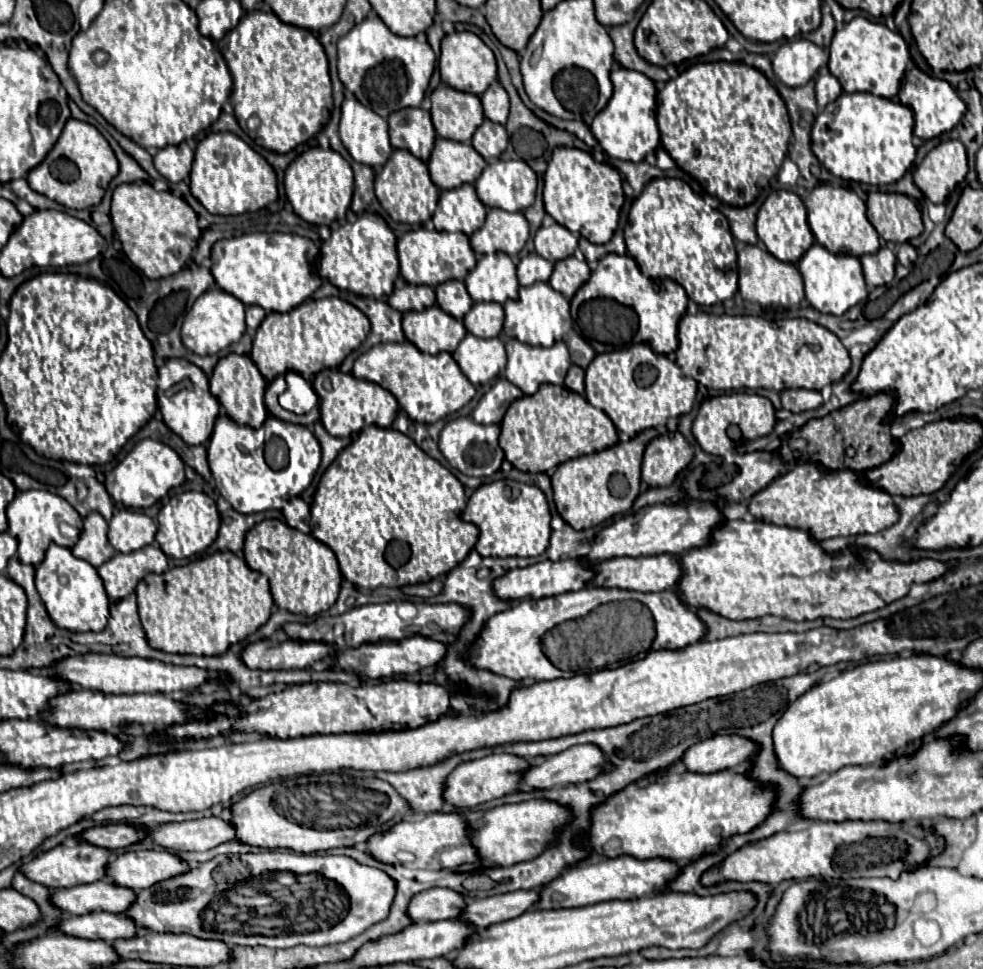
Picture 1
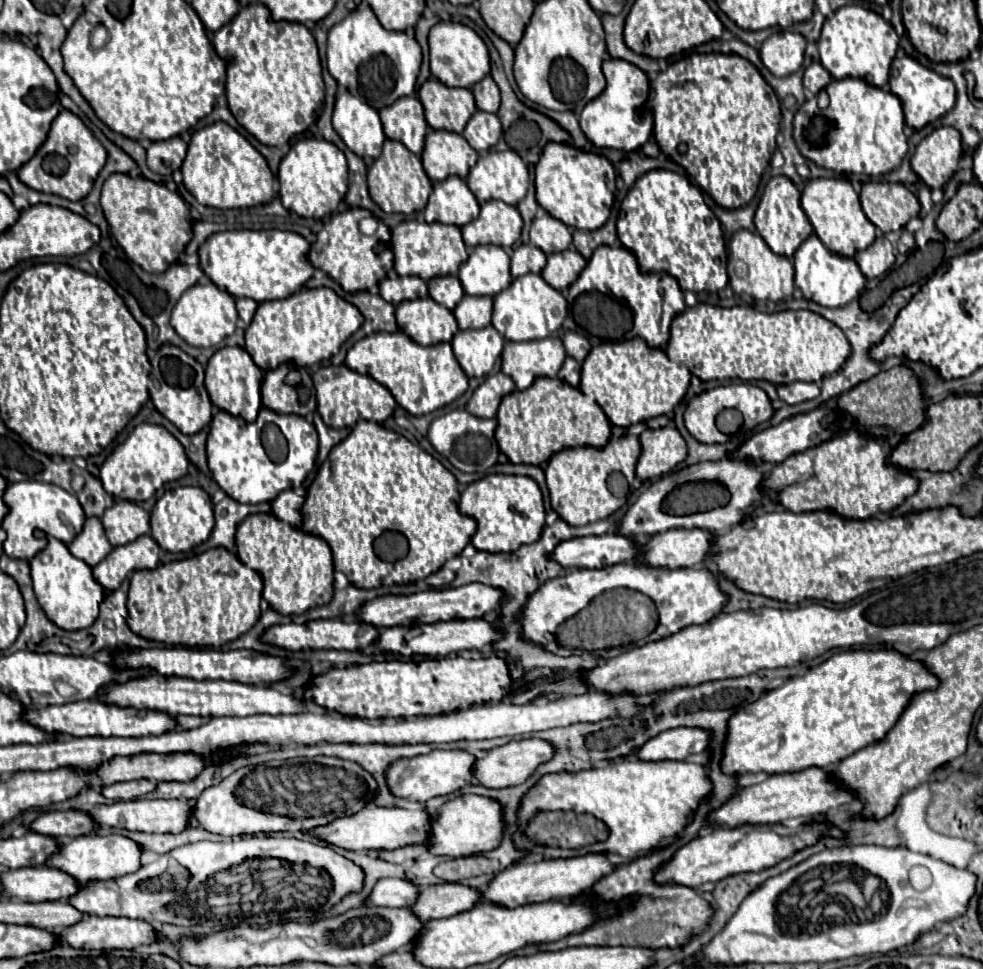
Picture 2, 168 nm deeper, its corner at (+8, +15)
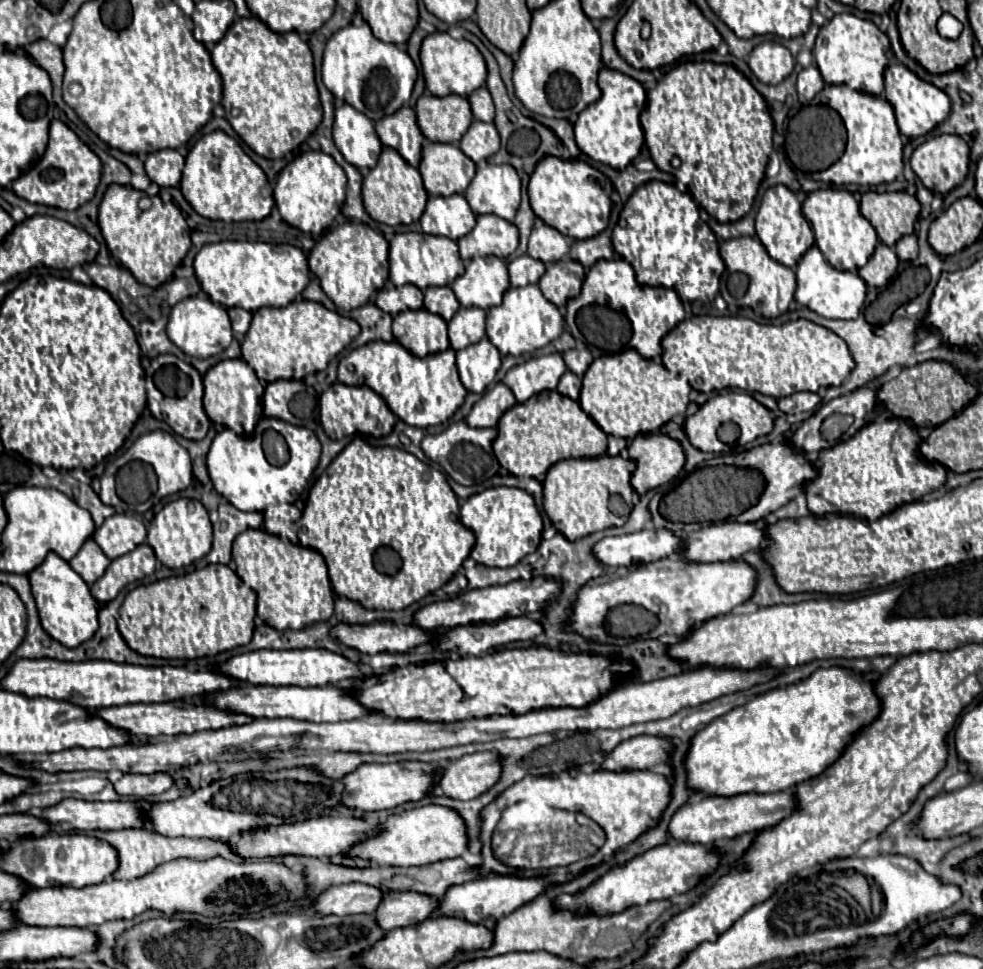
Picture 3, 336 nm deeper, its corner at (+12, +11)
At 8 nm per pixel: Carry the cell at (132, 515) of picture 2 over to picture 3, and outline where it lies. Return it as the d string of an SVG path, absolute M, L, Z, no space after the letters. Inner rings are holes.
M113 514L101 528L97 528L93 540L101 546L107 558L115 560L143 544L147 540L147 528L131 514Z

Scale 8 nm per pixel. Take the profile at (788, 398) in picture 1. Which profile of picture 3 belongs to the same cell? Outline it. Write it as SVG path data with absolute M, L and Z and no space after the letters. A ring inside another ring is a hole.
M795 392L791 396L777 400L777 404L783 414L799 414L799 412L815 410L821 404L821 398L813 392Z

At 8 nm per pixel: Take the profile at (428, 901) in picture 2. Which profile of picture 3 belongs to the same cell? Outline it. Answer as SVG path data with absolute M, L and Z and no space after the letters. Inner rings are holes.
M387 892L375 910L379 928L393 930L423 922L437 910L437 900L417 892Z

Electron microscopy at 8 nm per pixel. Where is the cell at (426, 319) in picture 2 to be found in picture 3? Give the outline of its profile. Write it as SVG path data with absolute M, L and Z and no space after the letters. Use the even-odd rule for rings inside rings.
M425 308L393 316L393 336L417 358L425 358L449 348L447 322Z

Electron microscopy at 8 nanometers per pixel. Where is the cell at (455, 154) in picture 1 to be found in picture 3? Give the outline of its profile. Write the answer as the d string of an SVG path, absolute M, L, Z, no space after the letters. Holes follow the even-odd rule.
M427 142L423 148L423 158L419 166L425 190L433 196L451 196L453 192L463 194L469 186L469 182L475 176L475 164L469 160L455 144L439 144L439 142Z

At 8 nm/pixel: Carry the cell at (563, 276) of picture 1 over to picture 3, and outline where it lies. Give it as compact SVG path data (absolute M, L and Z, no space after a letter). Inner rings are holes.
M565 256L557 264L549 264L545 276L539 280L539 288L543 296L555 306L565 306L567 300L581 292L581 284L585 280L585 270L581 264Z

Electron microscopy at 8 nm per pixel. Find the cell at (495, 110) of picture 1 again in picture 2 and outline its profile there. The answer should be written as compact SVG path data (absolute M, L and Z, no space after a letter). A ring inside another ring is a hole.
M485 76L483 80L479 80L475 86L471 86L473 94L475 94L475 102L479 110L485 112L497 112L499 110L499 86L495 84L495 80L491 76Z

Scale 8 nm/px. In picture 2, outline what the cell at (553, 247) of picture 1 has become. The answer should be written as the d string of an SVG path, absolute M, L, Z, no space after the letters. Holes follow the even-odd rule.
M549 214L533 220L529 236L531 236L531 244L541 248L545 254L567 250L571 244L569 228L561 220Z

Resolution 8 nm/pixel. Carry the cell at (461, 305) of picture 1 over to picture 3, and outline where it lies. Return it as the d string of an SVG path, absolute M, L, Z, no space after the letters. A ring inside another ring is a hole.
M433 286L425 290L425 308L449 322L459 310L459 302L449 286Z

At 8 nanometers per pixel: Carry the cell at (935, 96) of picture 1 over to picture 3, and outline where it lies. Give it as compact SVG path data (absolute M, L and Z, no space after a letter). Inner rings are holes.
M893 64L885 70L885 98L895 110L895 118L897 118L897 126L901 134L909 138L917 138L931 132L949 116L949 110L951 110L951 100L943 90L917 78L903 64Z

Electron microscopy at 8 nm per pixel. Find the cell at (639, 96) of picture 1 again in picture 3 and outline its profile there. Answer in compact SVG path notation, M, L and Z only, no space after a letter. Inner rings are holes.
M603 68L599 72L601 98L585 108L575 122L575 140L583 154L611 168L627 168L643 146L643 128L639 114L645 108L645 88L617 70Z

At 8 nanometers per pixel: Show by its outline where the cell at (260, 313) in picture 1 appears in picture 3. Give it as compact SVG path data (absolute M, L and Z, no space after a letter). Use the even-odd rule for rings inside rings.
M229 308L229 318L231 318L231 324L233 324L233 332L237 338L243 338L249 330L249 324L251 324L251 312L243 310L243 308Z

